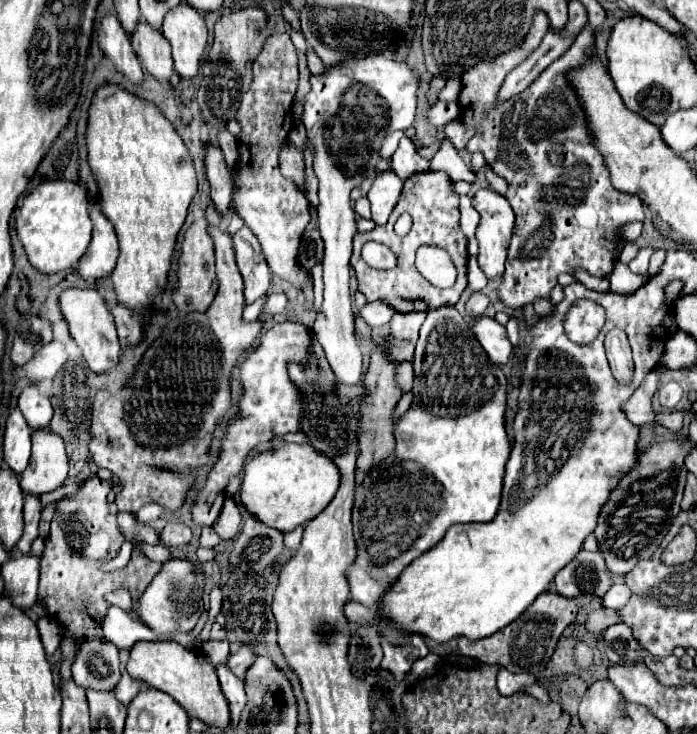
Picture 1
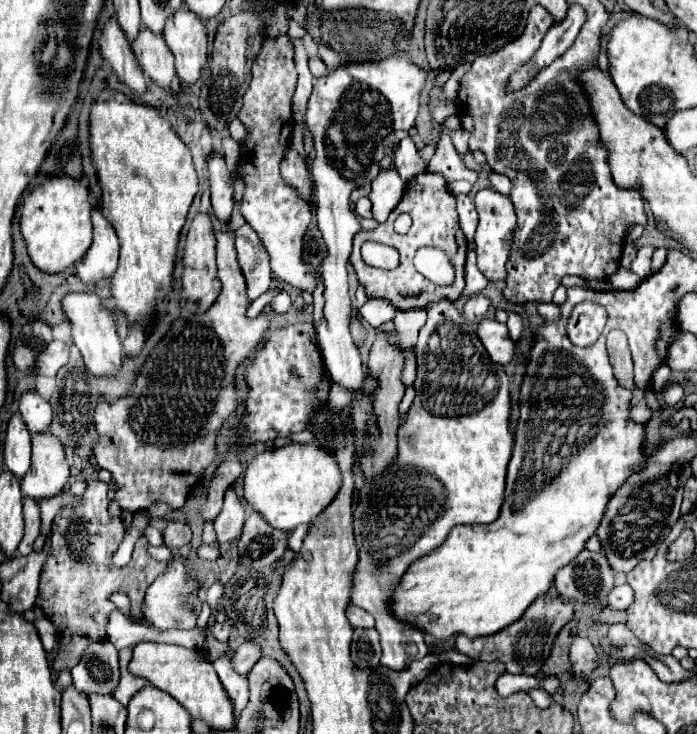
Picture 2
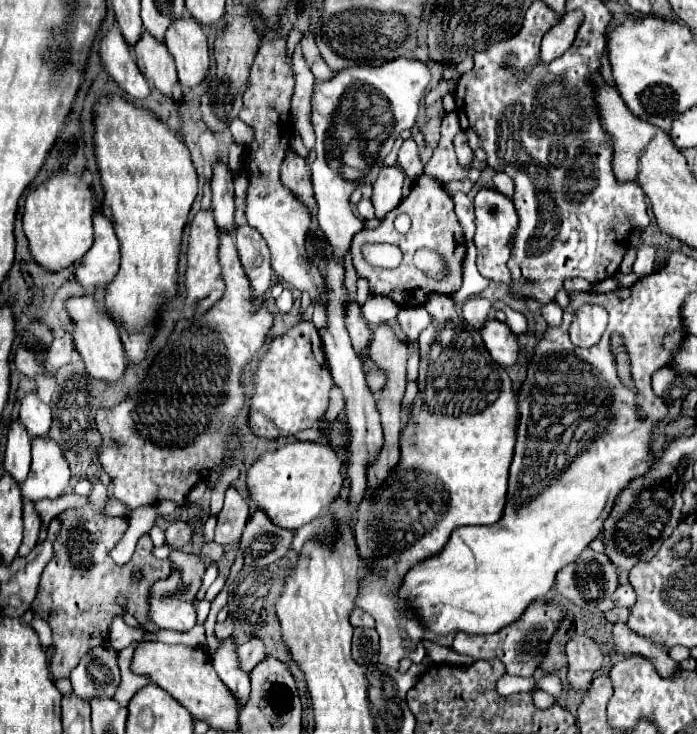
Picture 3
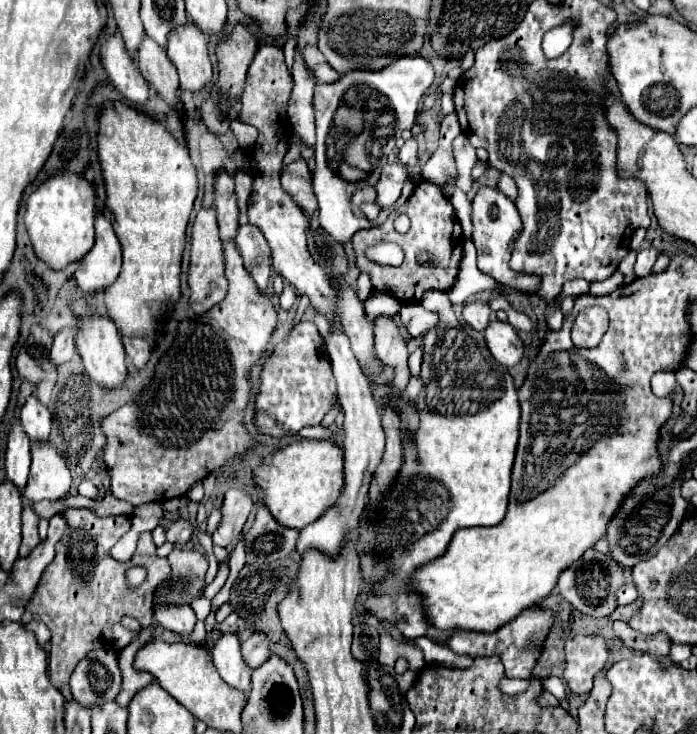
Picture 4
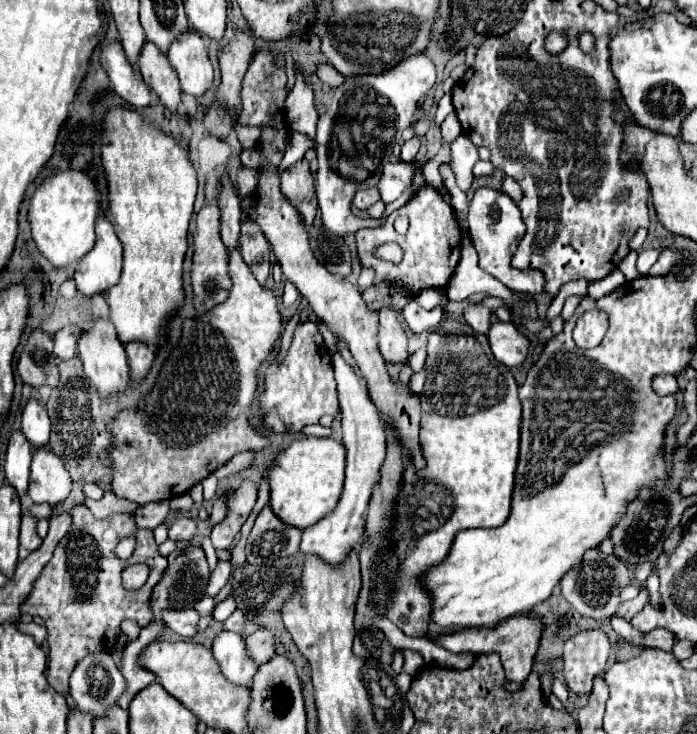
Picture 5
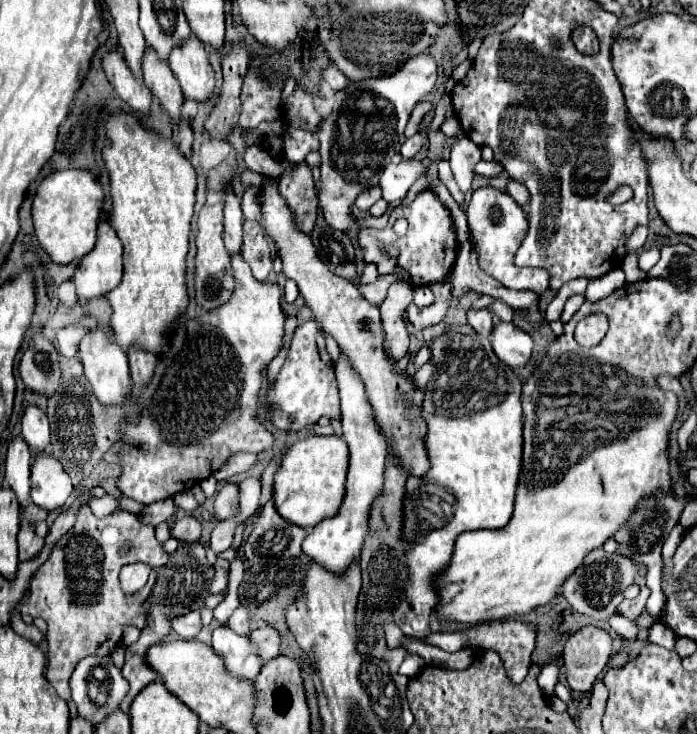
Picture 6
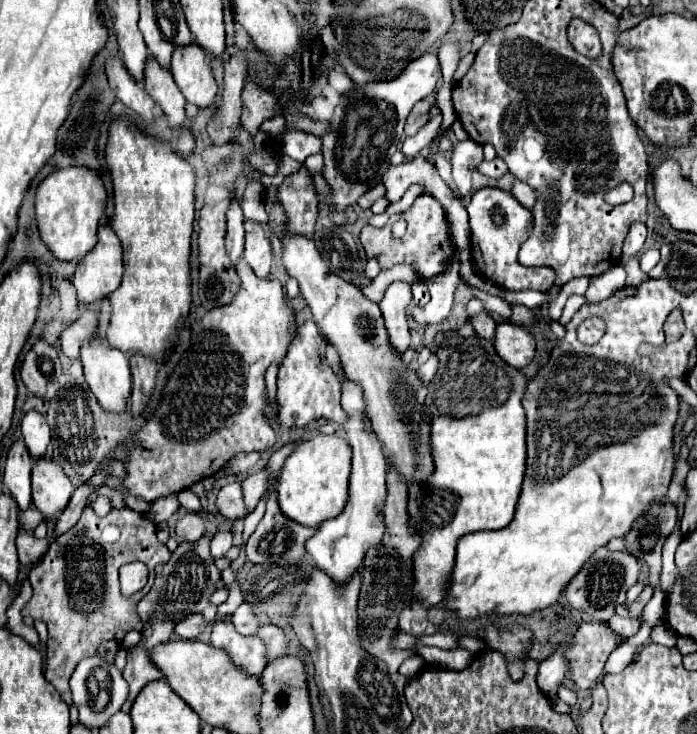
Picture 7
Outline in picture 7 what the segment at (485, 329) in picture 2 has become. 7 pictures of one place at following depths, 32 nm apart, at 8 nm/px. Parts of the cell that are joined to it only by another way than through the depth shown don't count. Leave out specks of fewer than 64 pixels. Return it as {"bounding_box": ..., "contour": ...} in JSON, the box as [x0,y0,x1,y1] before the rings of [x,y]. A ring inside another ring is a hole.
{"bounding_box":[494,322,536,368],"contour":[[[500,322],[496,328],[494,348],[504,362],[508,362],[514,368],[524,368],[534,358],[536,340],[522,326],[516,326],[510,322]]]}

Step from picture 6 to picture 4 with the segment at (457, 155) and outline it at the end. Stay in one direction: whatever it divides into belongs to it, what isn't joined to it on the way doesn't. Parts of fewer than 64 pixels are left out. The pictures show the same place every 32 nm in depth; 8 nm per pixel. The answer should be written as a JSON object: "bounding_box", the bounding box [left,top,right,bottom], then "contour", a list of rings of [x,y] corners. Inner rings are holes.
{"bounding_box":[454,134,478,190],"contour":[[[460,134],[454,144],[454,162],[456,162],[456,172],[458,172],[458,178],[456,178],[456,184],[462,188],[462,190],[470,190],[470,184],[472,184],[472,166],[478,162],[476,158],[476,148],[470,144],[470,140]]]}

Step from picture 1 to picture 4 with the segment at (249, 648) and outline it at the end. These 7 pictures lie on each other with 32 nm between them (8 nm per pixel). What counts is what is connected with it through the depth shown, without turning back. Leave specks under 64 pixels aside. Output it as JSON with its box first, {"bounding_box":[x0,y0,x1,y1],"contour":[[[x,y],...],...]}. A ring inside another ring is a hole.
{"bounding_box":[242,632,272,668],"contour":[[[254,632],[242,642],[242,646],[244,646],[244,660],[248,660],[252,664],[252,668],[262,666],[272,656],[268,634]]]}

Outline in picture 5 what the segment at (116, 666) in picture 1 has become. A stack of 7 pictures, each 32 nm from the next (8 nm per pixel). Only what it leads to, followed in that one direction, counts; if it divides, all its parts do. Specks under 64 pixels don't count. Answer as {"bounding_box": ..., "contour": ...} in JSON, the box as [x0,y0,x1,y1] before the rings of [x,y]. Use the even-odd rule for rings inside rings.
{"bounding_box":[70,654,126,718],"contour":[[[88,654],[70,676],[70,694],[78,710],[92,718],[104,716],[124,692],[126,680],[110,654]]]}

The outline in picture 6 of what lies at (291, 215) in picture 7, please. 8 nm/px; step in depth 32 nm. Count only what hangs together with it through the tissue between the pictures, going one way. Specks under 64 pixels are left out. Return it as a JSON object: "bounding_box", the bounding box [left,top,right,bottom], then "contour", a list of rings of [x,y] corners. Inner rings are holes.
{"bounding_box":[278,162,318,236],"contour":[[[302,162],[292,172],[284,172],[278,190],[286,206],[292,210],[296,228],[310,236],[318,216],[318,192],[310,168]]]}

